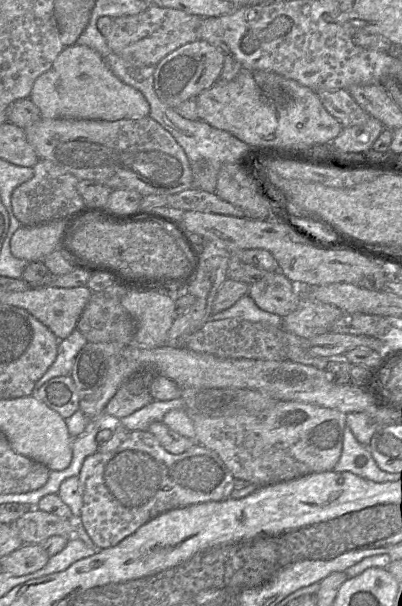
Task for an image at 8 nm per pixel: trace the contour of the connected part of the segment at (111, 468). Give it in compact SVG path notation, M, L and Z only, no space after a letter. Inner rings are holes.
M139 430L130 431L115 450L108 453L97 451L86 457L78 478L82 496L82 525L99 549L117 545L139 527L166 511L229 498L234 490L235 479L219 455L205 446L194 443L187 451L172 454L166 451L149 431Z

